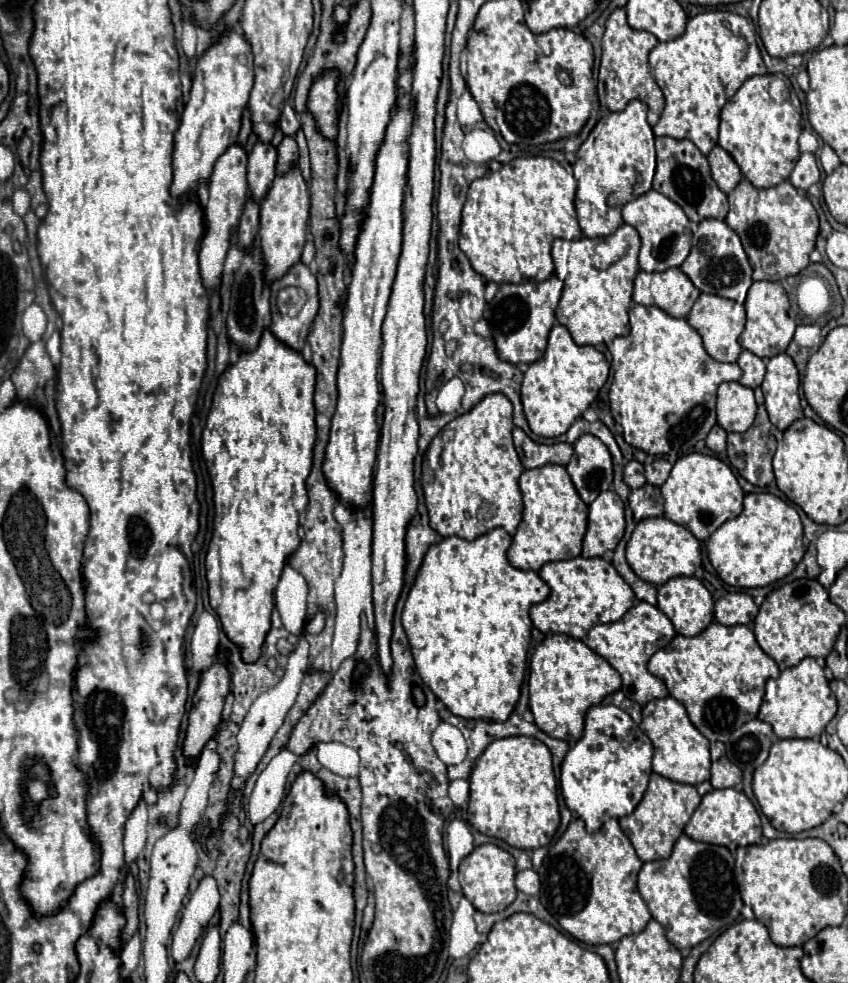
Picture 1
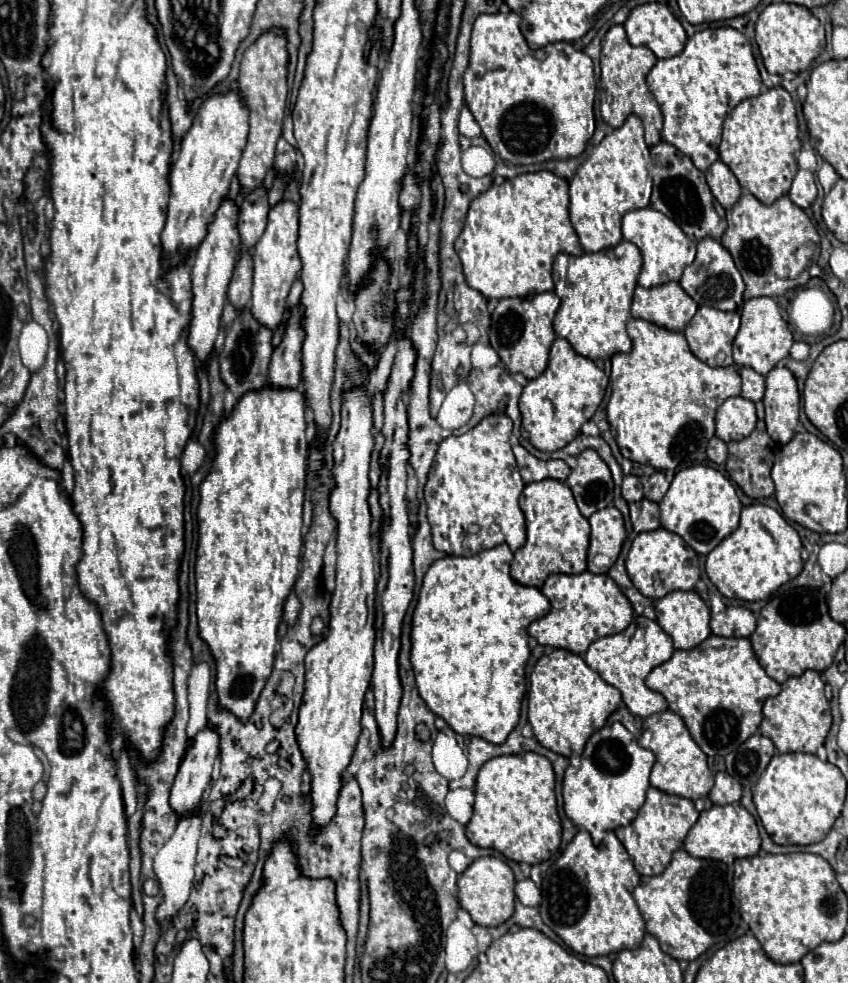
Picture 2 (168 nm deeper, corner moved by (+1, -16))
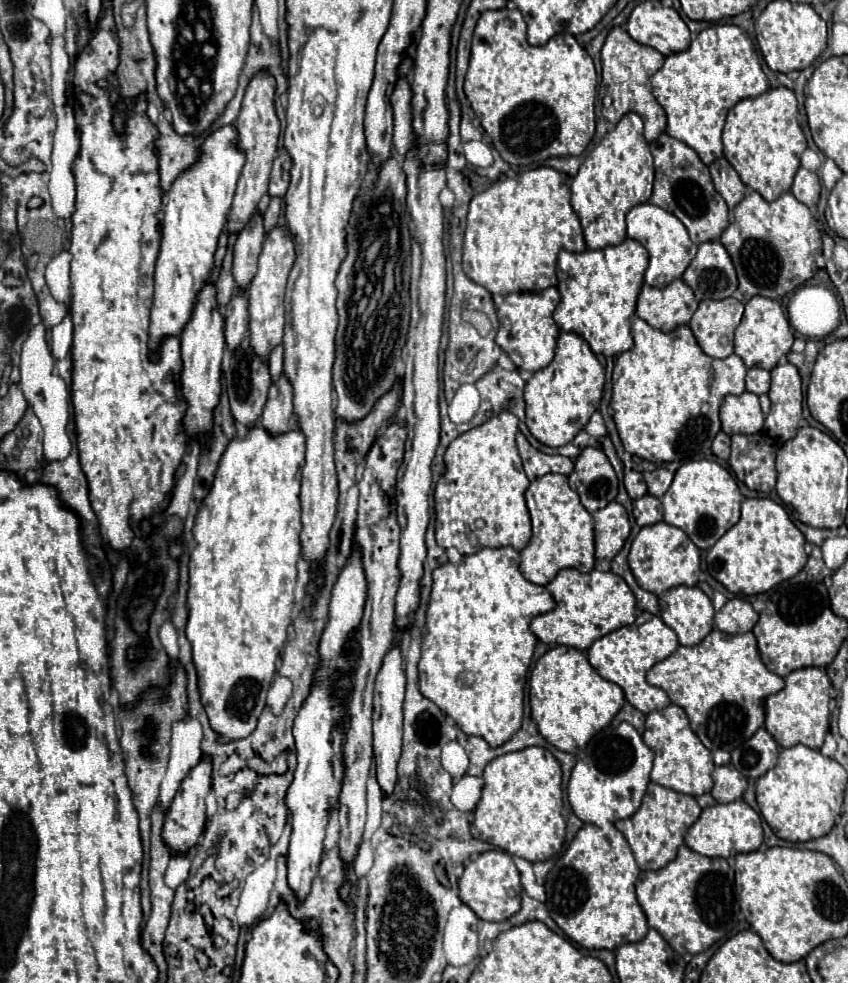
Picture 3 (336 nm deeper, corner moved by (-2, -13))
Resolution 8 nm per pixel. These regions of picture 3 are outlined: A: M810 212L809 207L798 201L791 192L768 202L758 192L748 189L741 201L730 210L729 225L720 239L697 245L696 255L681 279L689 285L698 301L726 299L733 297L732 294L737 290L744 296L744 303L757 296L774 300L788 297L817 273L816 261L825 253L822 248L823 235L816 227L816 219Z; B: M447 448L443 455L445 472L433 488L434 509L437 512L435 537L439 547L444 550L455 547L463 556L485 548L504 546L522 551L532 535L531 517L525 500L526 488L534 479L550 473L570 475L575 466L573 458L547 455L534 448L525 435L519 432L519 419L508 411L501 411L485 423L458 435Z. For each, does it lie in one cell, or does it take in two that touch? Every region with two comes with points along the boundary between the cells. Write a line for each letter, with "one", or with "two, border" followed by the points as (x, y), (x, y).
A: two, border (720, 240), (732, 261), (737, 276), (738, 289)
B: two, border (519, 432), (514, 439), (523, 471), (531, 481)

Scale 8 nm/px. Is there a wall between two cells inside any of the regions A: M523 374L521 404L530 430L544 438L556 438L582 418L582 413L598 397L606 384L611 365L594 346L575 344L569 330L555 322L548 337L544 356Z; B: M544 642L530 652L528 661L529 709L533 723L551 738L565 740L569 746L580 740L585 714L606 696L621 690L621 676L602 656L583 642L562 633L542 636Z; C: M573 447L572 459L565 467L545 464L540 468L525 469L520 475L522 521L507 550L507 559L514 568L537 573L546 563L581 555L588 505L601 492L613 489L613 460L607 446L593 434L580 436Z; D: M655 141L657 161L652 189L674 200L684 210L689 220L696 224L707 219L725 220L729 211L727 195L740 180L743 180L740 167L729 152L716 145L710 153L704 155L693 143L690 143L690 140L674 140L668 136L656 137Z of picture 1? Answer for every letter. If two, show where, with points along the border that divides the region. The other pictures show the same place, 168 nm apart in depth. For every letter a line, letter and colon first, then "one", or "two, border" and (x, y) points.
A: one
B: one
C: two, border (565, 467), (579, 497), (587, 505)
D: two, border (707, 155), (706, 159), (711, 178), (726, 195)

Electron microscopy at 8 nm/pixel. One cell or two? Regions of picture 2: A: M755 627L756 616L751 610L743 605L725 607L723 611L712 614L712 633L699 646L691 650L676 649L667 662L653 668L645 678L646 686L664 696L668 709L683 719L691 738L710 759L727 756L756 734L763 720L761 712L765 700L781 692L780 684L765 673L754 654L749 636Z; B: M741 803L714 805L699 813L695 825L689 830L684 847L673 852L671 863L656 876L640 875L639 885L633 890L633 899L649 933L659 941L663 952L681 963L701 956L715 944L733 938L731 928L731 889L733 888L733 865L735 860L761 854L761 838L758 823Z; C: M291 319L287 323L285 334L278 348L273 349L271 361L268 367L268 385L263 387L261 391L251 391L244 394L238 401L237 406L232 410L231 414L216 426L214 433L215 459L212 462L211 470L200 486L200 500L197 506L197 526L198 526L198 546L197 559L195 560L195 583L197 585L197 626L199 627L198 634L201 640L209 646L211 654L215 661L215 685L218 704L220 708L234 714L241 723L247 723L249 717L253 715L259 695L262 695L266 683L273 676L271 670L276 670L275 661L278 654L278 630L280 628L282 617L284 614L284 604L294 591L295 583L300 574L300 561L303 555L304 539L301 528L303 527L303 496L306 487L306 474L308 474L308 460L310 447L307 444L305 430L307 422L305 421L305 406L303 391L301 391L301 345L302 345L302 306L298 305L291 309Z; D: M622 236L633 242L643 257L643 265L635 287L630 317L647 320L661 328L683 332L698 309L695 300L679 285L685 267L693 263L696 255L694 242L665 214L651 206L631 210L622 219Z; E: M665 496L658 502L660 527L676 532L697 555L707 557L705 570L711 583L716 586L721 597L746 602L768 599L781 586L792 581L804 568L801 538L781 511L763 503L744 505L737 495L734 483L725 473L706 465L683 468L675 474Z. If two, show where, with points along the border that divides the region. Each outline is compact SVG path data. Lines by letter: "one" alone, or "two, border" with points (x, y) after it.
A: two, border (711, 633), (725, 637), (748, 637)
B: two, border (682, 848), (695, 857), (718, 860), (732, 866)
C: two, border (267, 385), (277, 388), (297, 388), (300, 390)
D: two, border (677, 281), (669, 280), (659, 286), (648, 288), (638, 285)
E: two, border (743, 504), (739, 512), (738, 525), (705, 554)

